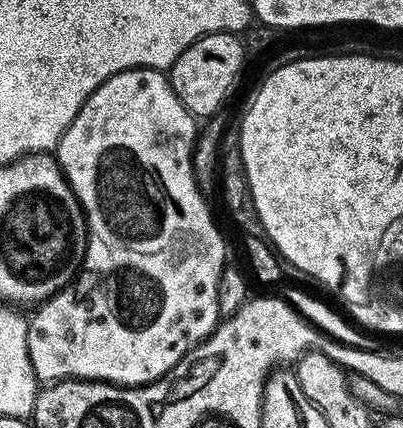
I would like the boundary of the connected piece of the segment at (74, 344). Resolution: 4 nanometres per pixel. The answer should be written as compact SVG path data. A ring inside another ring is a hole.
M125 69L112 75L80 107L76 119L64 131L56 146L56 160L59 169L66 174L66 182L72 187L86 212L88 240L86 255L82 259L80 272L76 277L78 290L74 293L74 301L61 301L61 296L51 297L49 301L37 306L38 313L28 321L28 355L34 368L34 375L42 383L53 383L67 379L83 381L109 381L112 385L148 385L167 376L185 358L187 346L178 345L187 337L190 343L206 340L210 336L220 316L217 305L217 284L226 260L226 245L222 242L222 233L206 206L203 190L198 188L194 180L194 162L192 154L196 140L196 118L180 103L176 91L172 91L170 78L161 69Z

